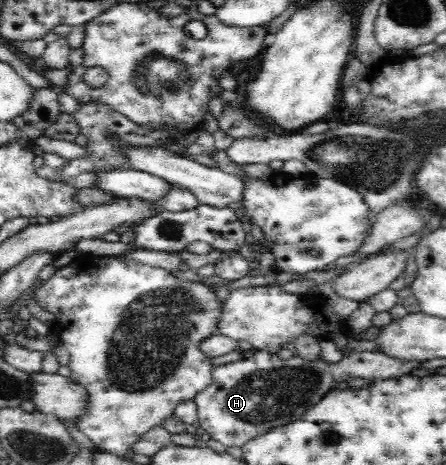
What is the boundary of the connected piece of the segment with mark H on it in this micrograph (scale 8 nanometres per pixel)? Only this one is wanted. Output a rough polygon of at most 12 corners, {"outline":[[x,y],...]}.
{"outline":[[256,350],[213,367],[200,430],[226,448],[302,418],[338,382],[406,375],[378,351],[339,362]]}

